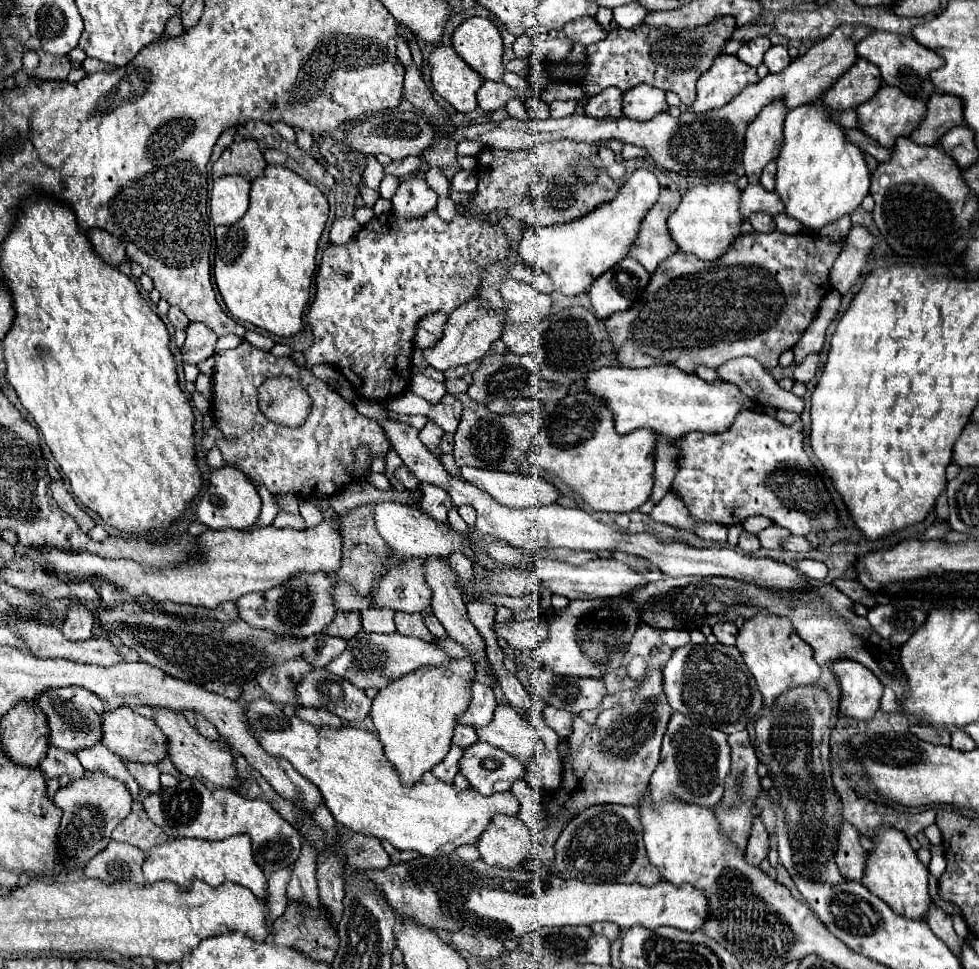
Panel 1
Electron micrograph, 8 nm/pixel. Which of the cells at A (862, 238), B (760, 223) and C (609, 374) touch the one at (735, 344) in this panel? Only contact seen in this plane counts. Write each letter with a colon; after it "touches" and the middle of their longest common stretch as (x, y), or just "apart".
A: touches (833, 265)
B: touches (764, 233)
C: touches (660, 364)

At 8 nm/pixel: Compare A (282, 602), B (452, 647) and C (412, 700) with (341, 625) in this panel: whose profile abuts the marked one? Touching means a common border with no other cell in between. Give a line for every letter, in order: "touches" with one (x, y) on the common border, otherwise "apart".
A: touches (330, 622)
B: apart
C: apart

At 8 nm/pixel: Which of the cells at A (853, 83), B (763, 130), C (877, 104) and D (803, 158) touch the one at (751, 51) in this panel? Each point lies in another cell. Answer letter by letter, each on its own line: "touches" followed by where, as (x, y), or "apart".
A: apart
B: apart
C: apart
D: apart

